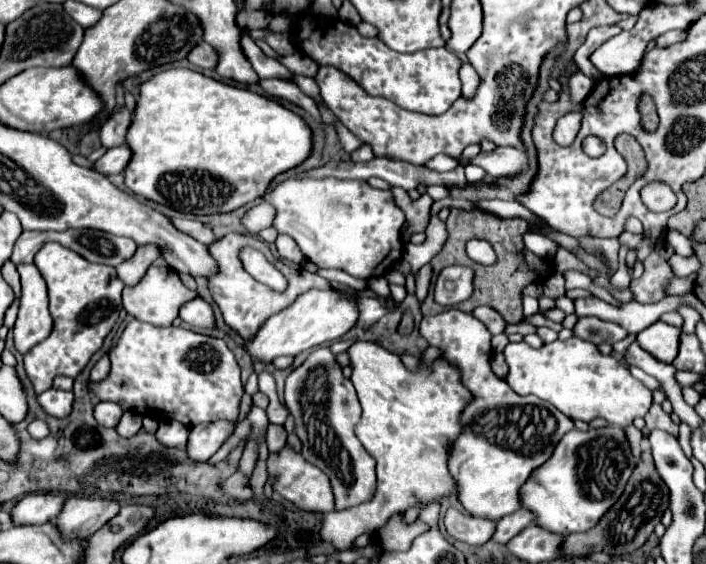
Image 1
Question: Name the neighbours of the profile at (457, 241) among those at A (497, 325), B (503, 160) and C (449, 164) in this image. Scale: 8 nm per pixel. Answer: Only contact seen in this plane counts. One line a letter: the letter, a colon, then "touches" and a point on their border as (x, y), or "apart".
A: touches (494, 310)
B: apart
C: apart

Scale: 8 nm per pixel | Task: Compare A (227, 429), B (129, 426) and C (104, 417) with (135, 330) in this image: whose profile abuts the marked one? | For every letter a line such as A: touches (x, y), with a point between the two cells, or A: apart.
A: touches (213, 421)
B: touches (134, 412)
C: touches (114, 402)

